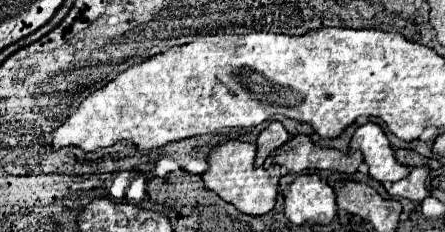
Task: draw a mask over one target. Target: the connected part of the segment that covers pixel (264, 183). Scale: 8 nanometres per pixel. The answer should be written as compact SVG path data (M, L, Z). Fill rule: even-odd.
M226 141L210 151L208 169L204 171L202 181L206 189L214 191L220 199L232 203L238 211L246 215L264 215L276 205L280 175L276 169L266 171L266 177L260 175L258 167L254 165L254 157L256 157L256 147L252 143Z

